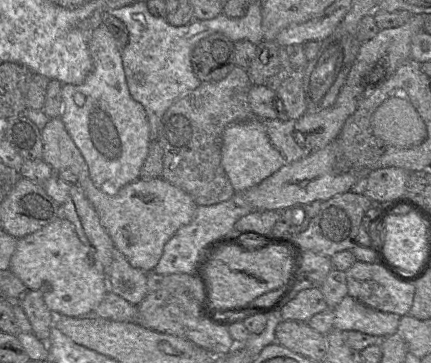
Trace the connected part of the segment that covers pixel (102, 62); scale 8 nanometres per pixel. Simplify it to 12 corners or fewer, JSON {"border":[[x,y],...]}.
{"border":[[105,25],[60,119],[108,194],[141,177],[150,125]]}

